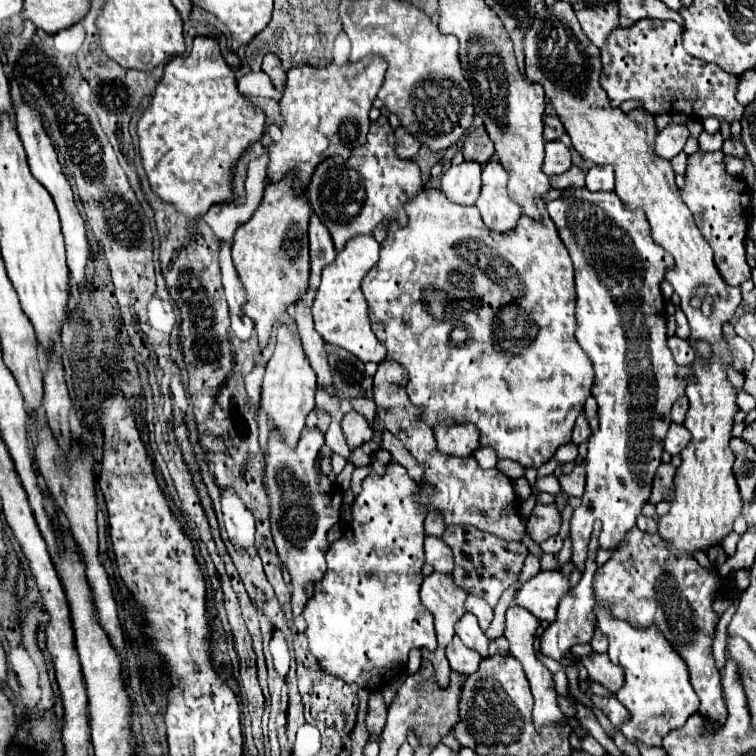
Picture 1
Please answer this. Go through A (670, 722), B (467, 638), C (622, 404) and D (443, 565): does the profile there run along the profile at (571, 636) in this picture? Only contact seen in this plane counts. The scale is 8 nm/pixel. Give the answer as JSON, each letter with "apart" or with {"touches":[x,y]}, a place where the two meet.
{"A":{"touches":[595,616]},"B":"apart","C":{"touches":[585,559]},"D":"apart"}

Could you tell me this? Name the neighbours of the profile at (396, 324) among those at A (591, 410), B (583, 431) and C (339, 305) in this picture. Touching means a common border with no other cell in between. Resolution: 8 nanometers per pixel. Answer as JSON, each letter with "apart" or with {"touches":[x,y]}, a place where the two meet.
{"A":{"touches":[584,402]},"B":{"touches":[573,426]},"C":{"touches":[366,303]}}

